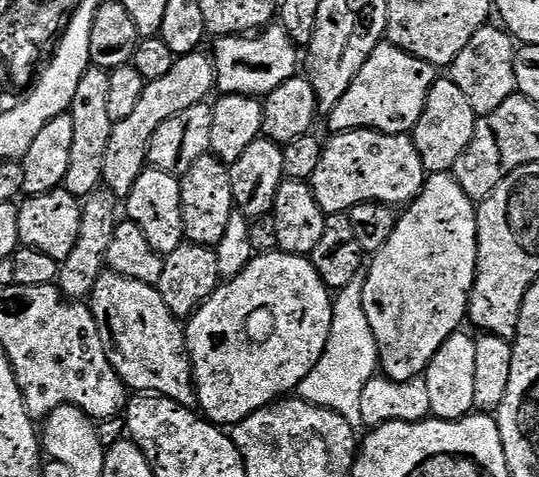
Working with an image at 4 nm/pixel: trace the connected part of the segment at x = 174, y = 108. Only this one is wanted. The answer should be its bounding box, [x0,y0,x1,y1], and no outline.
[102,50,215,196]

